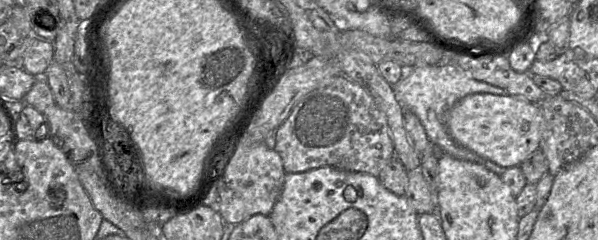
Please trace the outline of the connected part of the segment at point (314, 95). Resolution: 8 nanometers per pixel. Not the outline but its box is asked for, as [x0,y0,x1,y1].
[274,75,394,177]

